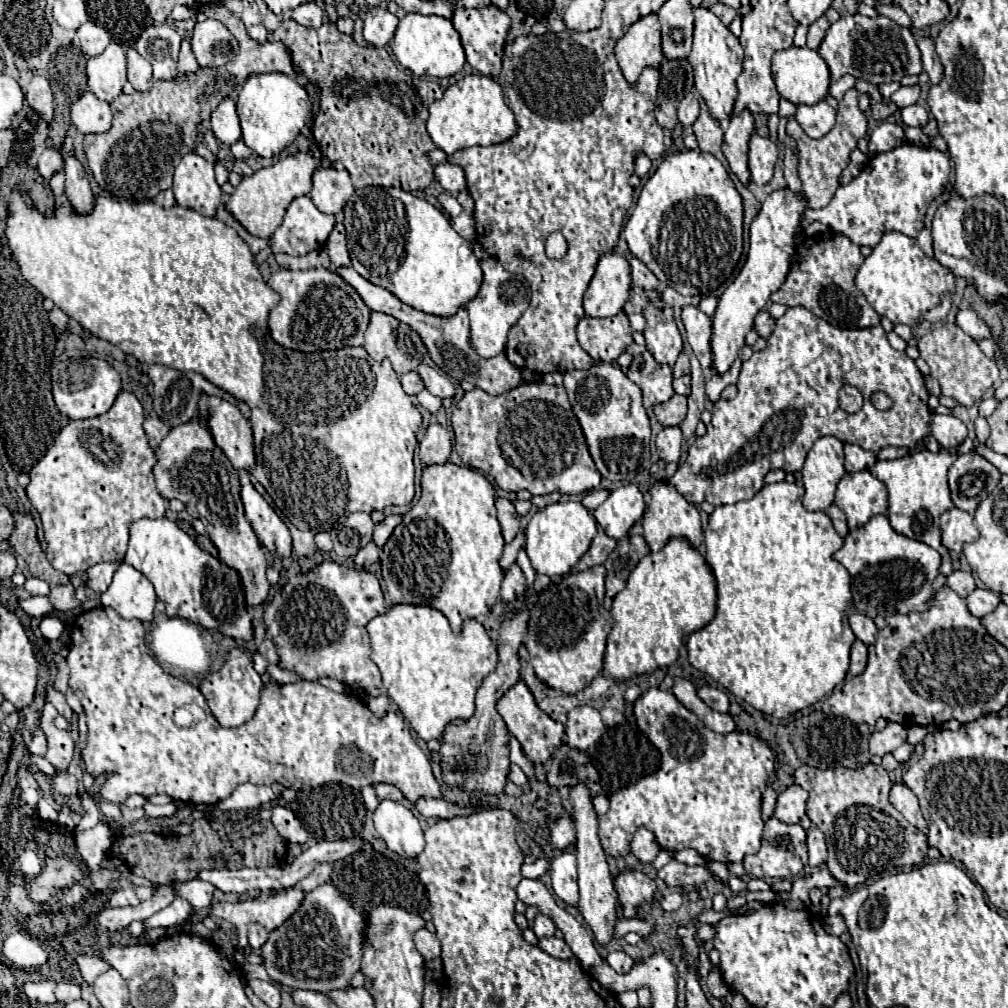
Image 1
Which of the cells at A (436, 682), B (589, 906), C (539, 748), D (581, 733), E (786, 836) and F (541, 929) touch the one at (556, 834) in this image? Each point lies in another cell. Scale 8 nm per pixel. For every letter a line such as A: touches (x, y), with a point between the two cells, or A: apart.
A: apart
B: touches (575, 831)
C: apart
D: apart
E: apart
F: apart

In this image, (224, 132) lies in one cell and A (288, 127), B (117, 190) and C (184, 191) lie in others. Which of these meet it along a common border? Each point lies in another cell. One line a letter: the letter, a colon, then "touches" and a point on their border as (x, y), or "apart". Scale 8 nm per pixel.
A: touches (238, 119)
B: touches (215, 108)
C: apart

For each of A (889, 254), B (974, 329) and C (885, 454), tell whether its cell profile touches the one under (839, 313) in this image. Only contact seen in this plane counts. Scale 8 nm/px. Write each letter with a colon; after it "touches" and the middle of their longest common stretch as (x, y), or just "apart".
A: touches (862, 292)
B: apart
C: apart

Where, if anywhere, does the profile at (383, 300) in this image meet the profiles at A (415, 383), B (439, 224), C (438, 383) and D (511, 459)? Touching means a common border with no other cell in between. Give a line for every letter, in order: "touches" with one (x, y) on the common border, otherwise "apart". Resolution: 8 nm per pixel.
A: apart
B: touches (399, 298)
C: touches (448, 376)
D: touches (498, 394)

